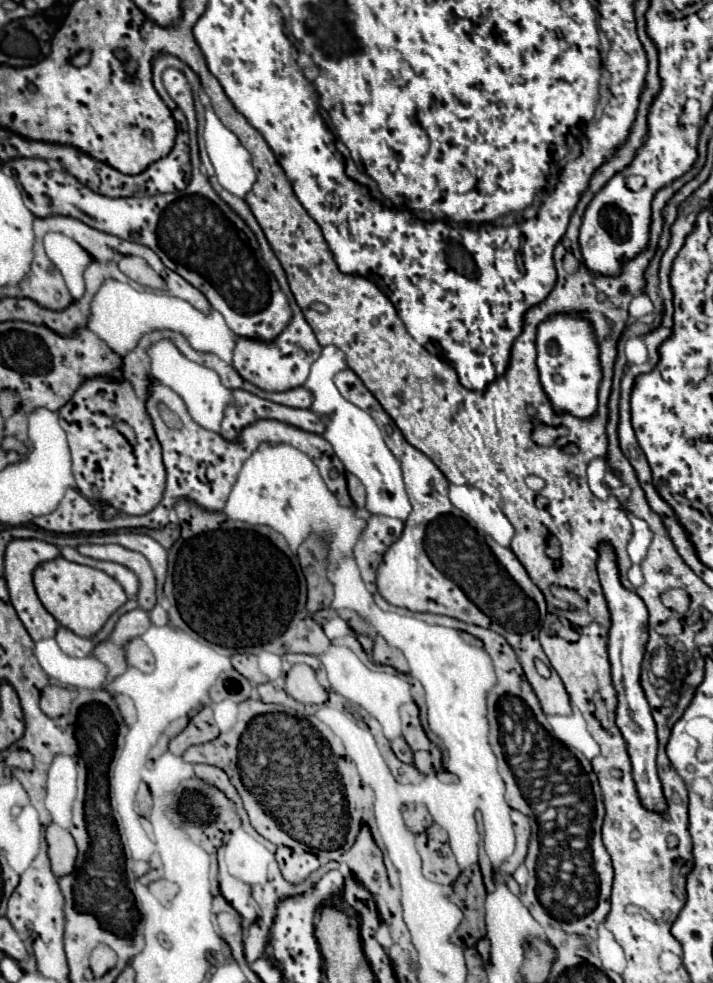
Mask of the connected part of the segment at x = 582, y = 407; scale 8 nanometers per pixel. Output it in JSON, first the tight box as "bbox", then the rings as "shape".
{"bbox":[536,314,602,418],"shape":[[[568,314],[552,316],[538,326],[536,348],[538,348],[538,370],[542,372],[542,386],[550,398],[552,406],[558,412],[570,412],[578,418],[590,418],[598,406],[596,396],[598,396],[598,384],[602,378],[600,360],[598,360],[598,344],[596,344],[590,324],[584,318],[576,318],[576,316],[568,316]]]}

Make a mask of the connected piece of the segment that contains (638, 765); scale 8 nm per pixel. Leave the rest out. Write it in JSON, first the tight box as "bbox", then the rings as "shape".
{"bbox":[598,544,666,812],"shape":[[[608,544],[600,546],[598,574],[600,574],[600,584],[602,584],[604,596],[608,600],[610,614],[612,614],[612,628],[610,628],[610,636],[608,636],[608,656],[610,656],[610,664],[612,664],[614,688],[618,692],[616,724],[628,742],[628,752],[630,752],[630,760],[632,760],[632,774],[634,774],[634,782],[636,782],[636,788],[640,792],[640,798],[642,798],[642,804],[650,810],[664,812],[666,800],[664,800],[662,786],[660,786],[658,774],[656,774],[656,748],[658,748],[656,726],[654,726],[646,696],[642,692],[642,686],[638,682],[642,656],[644,656],[644,648],[646,648],[646,640],[648,640],[648,610],[646,610],[646,606],[638,594],[628,592],[620,584],[616,556]]]}

